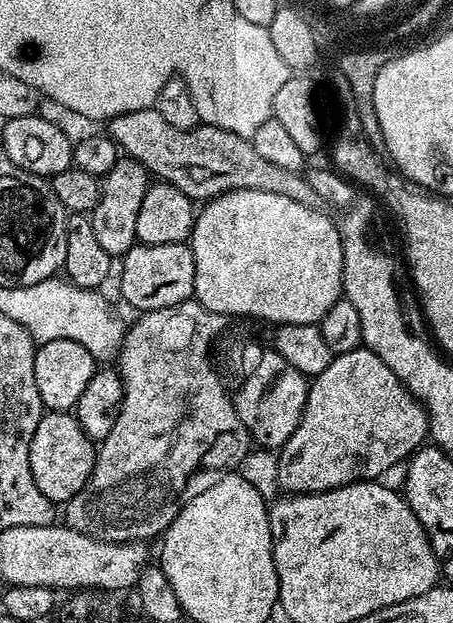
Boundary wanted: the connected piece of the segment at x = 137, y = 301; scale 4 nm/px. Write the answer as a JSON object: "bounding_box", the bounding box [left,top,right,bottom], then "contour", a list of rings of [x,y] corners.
{"bounding_box":[121,242,195,312],"contour":[[[184,242],[175,244],[134,244],[123,257],[121,263],[121,298],[137,312],[171,308],[180,302],[193,298],[195,284],[195,262],[193,251]]]}

